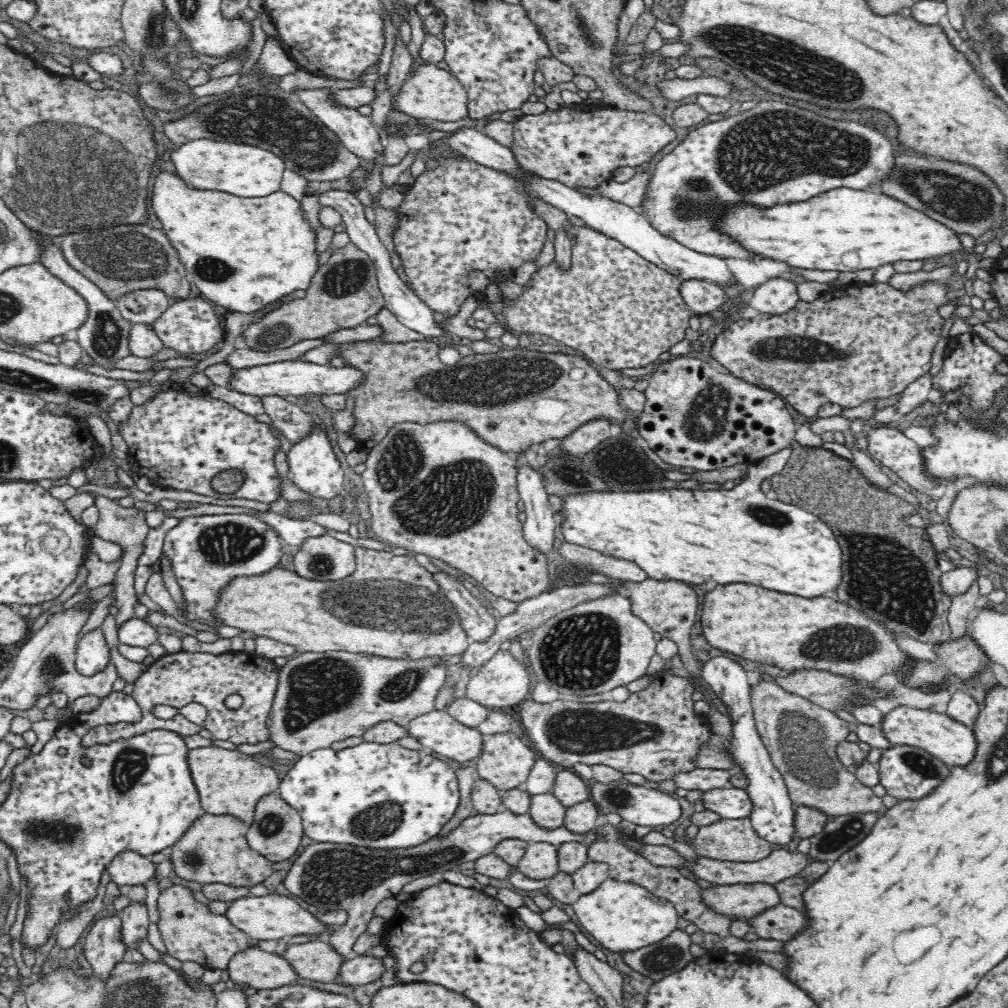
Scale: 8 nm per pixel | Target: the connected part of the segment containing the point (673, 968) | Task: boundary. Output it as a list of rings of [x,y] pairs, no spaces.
[[[682,929],[672,930],[660,942],[642,946],[638,950],[620,952],[624,963],[631,969],[660,982],[686,968],[695,957],[690,953],[690,934]]]

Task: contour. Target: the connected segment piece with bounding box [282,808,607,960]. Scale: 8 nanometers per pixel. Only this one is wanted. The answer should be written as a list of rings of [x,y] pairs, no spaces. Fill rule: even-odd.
[[[502,808],[500,812],[492,814],[473,814],[445,837],[427,840],[414,848],[371,849],[349,844],[313,842],[304,847],[303,852],[292,862],[282,883],[293,896],[321,912],[338,908],[346,910],[346,927],[330,934],[326,939],[344,960],[351,960],[358,956],[352,951],[352,946],[366,930],[370,918],[374,916],[374,908],[384,898],[396,896],[406,884],[416,878],[458,869],[464,862],[478,860],[481,856],[492,853],[496,845],[507,838],[525,840],[527,843],[546,842],[557,846],[572,841],[588,846],[607,839],[599,829],[572,832],[563,824],[558,828],[542,828],[532,820],[529,812],[516,814]]]

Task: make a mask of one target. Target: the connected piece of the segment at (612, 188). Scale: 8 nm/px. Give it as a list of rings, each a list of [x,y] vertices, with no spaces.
[[[648,171],[635,172],[628,181],[618,183],[613,179],[597,186],[599,194],[625,204],[626,207],[639,210],[642,196],[648,186],[650,173]]]

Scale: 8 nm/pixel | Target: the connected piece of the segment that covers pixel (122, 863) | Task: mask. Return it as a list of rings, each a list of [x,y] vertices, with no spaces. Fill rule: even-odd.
[[[124,850],[112,858],[107,867],[116,884],[142,884],[154,876],[157,864],[150,856],[142,856],[133,850]]]

